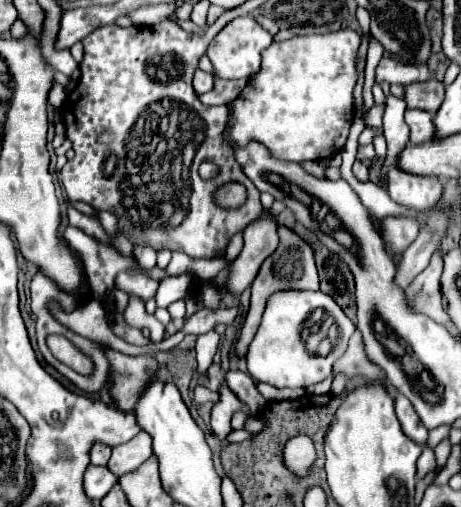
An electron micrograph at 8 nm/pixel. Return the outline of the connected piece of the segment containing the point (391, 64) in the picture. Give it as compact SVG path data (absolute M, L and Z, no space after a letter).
M380 60L380 64L376 66L376 74L378 74L378 84L382 84L382 82L388 82L388 84L422 82L432 76L428 66L410 68L406 64L396 62L396 60Z

